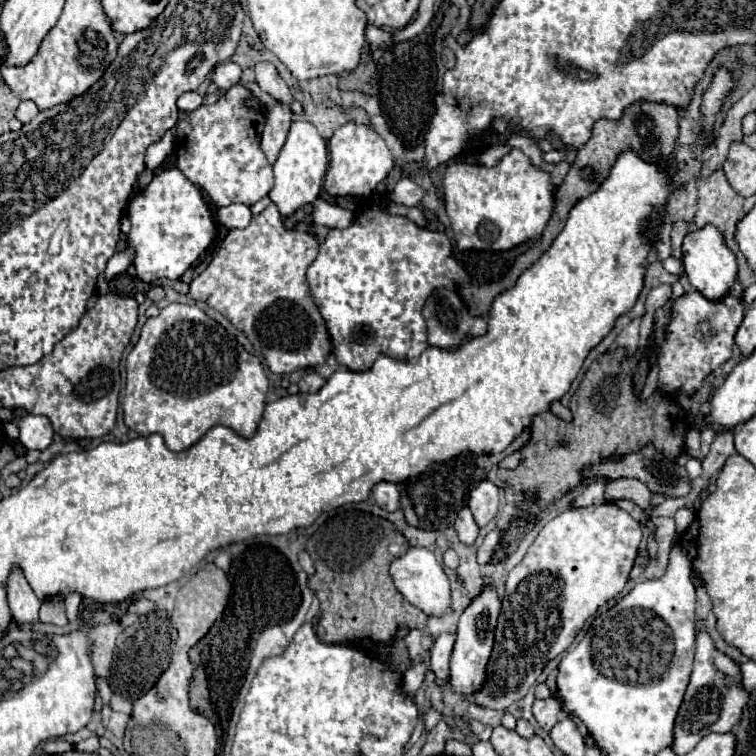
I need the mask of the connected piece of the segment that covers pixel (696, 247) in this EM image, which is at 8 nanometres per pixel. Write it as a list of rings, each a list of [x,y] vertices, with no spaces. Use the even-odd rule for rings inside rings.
[[[704,225],[696,231],[690,231],[684,237],[682,261],[684,261],[690,285],[708,299],[716,301],[716,299],[724,297],[736,281],[736,271],[738,271],[736,257],[730,251],[730,247],[724,245],[724,237],[720,237],[720,229],[716,229],[716,225]]]

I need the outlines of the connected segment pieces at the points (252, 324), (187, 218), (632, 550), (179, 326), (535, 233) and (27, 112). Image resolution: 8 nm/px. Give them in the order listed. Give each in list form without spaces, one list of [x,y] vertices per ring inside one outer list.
[[[270,203],[260,215],[252,217],[246,229],[232,229],[212,263],[192,283],[188,297],[208,303],[212,309],[232,321],[234,327],[246,333],[256,351],[260,351],[272,373],[288,375],[298,369],[310,369],[322,365],[330,353],[330,335],[326,323],[314,303],[308,289],[306,269],[318,255],[318,241],[310,233],[288,231],[282,225],[278,207]]]
[[[164,169],[154,175],[150,185],[130,201],[126,215],[132,223],[128,243],[136,249],[136,275],[146,283],[180,279],[208,249],[216,235],[216,225],[202,193],[184,177],[184,173],[180,173],[180,169]]]
[[[616,503],[568,509],[544,525],[536,541],[530,545],[522,563],[516,565],[506,579],[506,593],[502,597],[502,611],[498,617],[496,641],[488,661],[486,679],[482,689],[478,689],[472,695],[478,707],[504,711],[528,693],[536,677],[542,673],[544,665],[570,647],[570,643],[582,629],[584,621],[592,613],[596,613],[598,607],[602,607],[606,601],[610,601],[624,589],[634,559],[638,555],[640,539],[642,539],[640,523],[634,521]]]
[[[170,303],[160,311],[158,317],[150,317],[138,343],[132,347],[126,359],[126,397],[124,397],[124,423],[138,435],[160,433],[164,443],[172,451],[184,451],[192,447],[208,429],[224,425],[240,437],[252,437],[260,417],[264,415],[268,393],[268,377],[260,359],[248,353],[228,331],[210,319],[196,305]]]
[[[512,149],[506,157],[498,161],[494,167],[484,165],[468,165],[456,163],[446,169],[444,177],[444,203],[446,213],[450,219],[450,227],[454,231],[454,239],[458,249],[490,249],[490,251],[508,251],[528,239],[542,237],[552,211],[554,211],[554,191],[556,185],[552,175],[538,165],[532,165],[530,157],[524,155],[520,149]]]
[[[27,100],[20,103],[15,116],[23,124],[26,124],[32,121],[32,119],[34,119],[38,113],[39,109],[36,104],[31,100]]]

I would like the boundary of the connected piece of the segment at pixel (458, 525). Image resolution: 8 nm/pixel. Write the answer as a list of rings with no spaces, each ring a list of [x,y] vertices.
[[[464,507],[460,513],[458,513],[458,519],[454,521],[454,529],[458,533],[458,539],[460,543],[464,545],[474,545],[476,537],[478,537],[478,525],[474,523],[474,517],[470,513],[468,507]]]

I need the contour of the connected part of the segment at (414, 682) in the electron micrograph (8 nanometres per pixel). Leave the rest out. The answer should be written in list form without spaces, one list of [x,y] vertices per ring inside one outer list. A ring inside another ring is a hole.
[[[418,663],[414,667],[410,667],[402,679],[402,691],[404,695],[408,697],[416,697],[416,693],[420,691],[422,687],[422,681],[424,681],[424,673],[426,673],[426,663]]]

